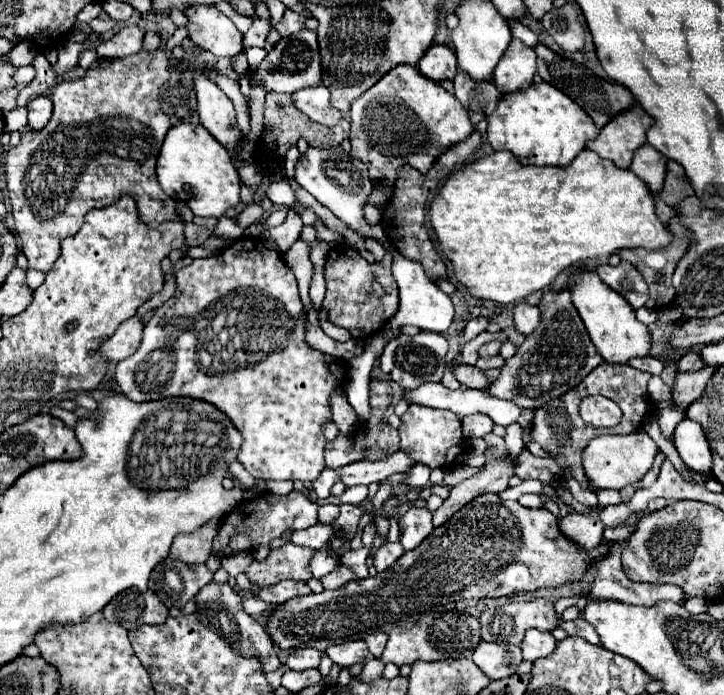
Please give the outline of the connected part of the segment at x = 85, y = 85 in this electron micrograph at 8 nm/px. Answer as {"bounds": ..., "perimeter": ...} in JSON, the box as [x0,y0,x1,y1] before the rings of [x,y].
{"bounds":[5,49,177,273],"perimeter":[[[157,49],[151,53],[139,51],[123,59],[99,59],[85,77],[75,81],[61,81],[49,93],[53,101],[53,117],[41,131],[21,133],[21,143],[11,147],[5,155],[5,173],[11,213],[15,219],[15,231],[21,237],[23,253],[29,261],[29,269],[47,273],[59,257],[61,241],[77,233],[83,225],[83,217],[89,209],[101,209],[115,203],[121,195],[131,195],[137,201],[139,215],[149,227],[177,217],[177,205],[161,189],[155,165],[159,149],[167,135],[169,117],[159,107],[159,89],[169,77],[169,59]]]}

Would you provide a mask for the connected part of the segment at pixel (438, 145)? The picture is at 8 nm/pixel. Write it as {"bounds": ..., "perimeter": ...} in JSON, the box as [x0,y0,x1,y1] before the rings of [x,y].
{"bounds":[351,65,473,181],"perimeter":[[[415,65],[393,67],[389,73],[385,73],[385,77],[381,77],[381,81],[377,81],[377,85],[365,91],[365,95],[361,95],[351,105],[351,155],[367,165],[371,181],[395,181],[397,171],[405,163],[419,169],[421,173],[427,173],[433,165],[433,159],[437,159],[447,147],[469,137],[471,131],[473,125],[463,105],[439,83],[431,83]]]}

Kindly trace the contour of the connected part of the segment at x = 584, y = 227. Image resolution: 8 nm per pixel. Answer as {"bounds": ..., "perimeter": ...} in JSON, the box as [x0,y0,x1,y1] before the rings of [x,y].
{"bounds":[431,149,673,303],"perimeter":[[[583,149],[573,163],[565,165],[565,167],[549,167],[549,165],[523,165],[513,153],[509,151],[495,151],[491,155],[481,157],[475,163],[469,163],[467,167],[463,167],[459,173],[455,173],[451,179],[447,179],[447,183],[441,187],[439,195],[435,197],[435,201],[431,203],[431,225],[441,241],[443,253],[451,259],[453,269],[455,269],[455,277],[459,279],[459,283],[463,283],[465,287],[469,287],[471,295],[479,297],[479,299],[489,299],[495,303],[515,303],[525,299],[529,293],[539,291],[543,287],[547,287],[563,269],[577,265],[581,261],[587,259],[597,259],[597,257],[609,257],[621,249],[659,249],[669,245],[669,241],[673,241],[673,233],[669,233],[667,225],[659,221],[657,211],[655,211],[655,203],[657,203],[657,195],[651,193],[649,187],[645,187],[645,183],[631,171],[631,169],[617,169],[617,165],[613,165],[609,159],[601,159],[597,157],[597,153]]]}

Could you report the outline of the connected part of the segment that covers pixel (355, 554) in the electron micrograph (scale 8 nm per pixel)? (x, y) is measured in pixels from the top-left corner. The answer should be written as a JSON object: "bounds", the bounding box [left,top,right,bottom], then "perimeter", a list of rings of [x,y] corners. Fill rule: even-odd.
{"bounds":[340,545,372,579],"perimeter":[[[363,545],[359,549],[351,549],[340,557],[340,563],[349,567],[359,579],[369,577],[366,559],[371,555],[372,545]]]}

